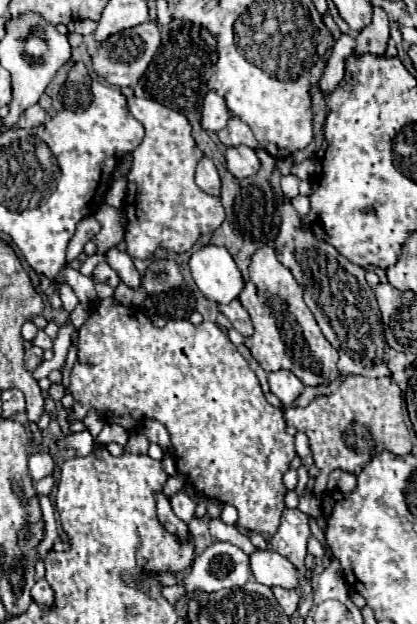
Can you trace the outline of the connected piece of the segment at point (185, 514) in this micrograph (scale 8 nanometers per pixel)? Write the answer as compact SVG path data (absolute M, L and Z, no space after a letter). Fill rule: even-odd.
M177 492L177 494L169 496L169 502L171 502L171 508L177 518L181 518L183 522L191 522L191 518L195 514L195 502L185 492Z

